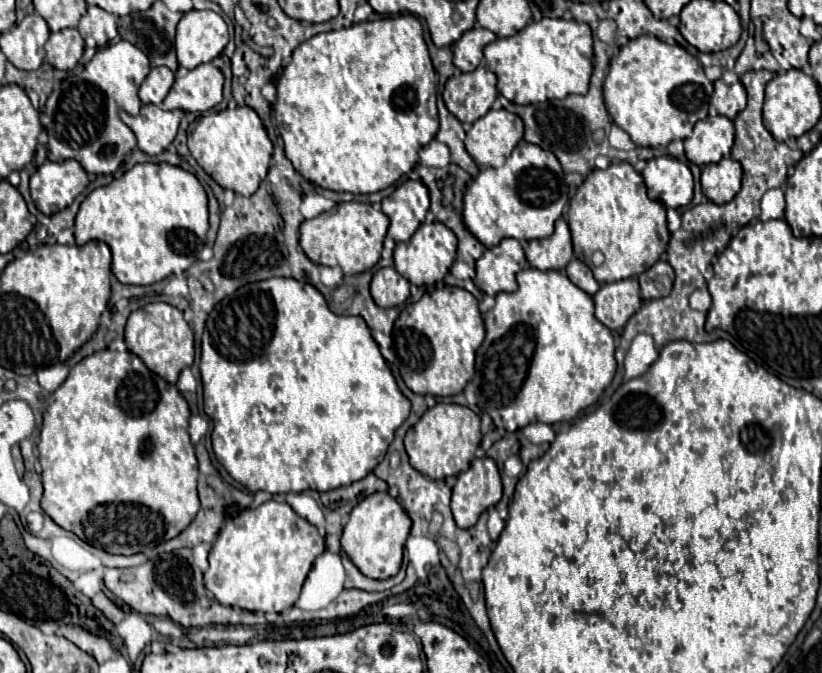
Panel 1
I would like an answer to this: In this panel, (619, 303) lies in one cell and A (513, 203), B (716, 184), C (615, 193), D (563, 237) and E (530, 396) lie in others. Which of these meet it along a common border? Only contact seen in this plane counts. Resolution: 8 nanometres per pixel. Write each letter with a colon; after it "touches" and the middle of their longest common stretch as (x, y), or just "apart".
A: apart
B: apart
C: touches (619, 280)
D: apart
E: touches (597, 318)

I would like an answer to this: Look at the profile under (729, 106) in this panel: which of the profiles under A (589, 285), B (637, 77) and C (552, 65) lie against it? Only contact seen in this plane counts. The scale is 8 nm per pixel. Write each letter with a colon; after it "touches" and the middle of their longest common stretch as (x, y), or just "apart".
A: apart
B: touches (711, 96)
C: apart

